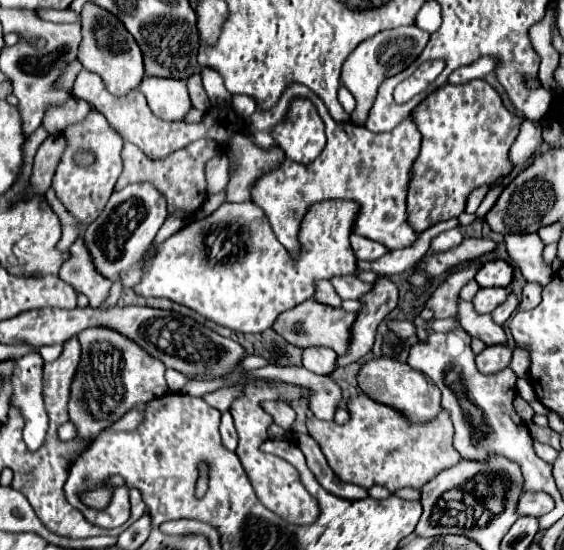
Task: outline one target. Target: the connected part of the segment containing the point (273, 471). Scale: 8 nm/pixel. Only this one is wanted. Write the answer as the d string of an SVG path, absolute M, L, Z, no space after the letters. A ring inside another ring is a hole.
M241 381L239 385L245 387L245 395L239 397L231 405L231 415L233 415L233 421L235 421L237 433L239 433L237 455L239 455L243 467L245 467L245 471L247 471L247 475L249 475L253 487L255 487L255 493L257 493L259 501L291 525L311 525L319 517L319 505L317 505L315 497L311 497L309 491L299 481L297 469L275 455L265 455L259 449L259 445L267 439L269 425L273 423L271 415L267 415L261 409L261 401L267 401L267 399L293 401L293 399L299 399L301 395L309 395L309 391L303 389L303 387L297 387L297 385L273 383L273 381Z

